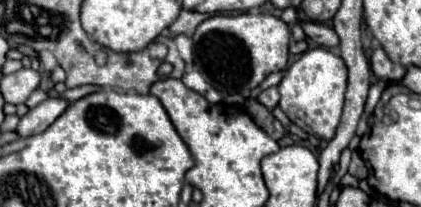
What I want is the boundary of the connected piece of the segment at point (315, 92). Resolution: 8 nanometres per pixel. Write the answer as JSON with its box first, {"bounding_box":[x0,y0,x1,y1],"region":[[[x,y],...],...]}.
{"bounding_box":[279,48,347,142],"region":[[[311,48],[303,52],[287,68],[283,80],[279,82],[279,94],[281,94],[279,106],[287,114],[287,118],[295,122],[299,128],[329,142],[333,140],[333,134],[341,120],[345,88],[347,88],[347,68],[341,56],[325,48]]]}

